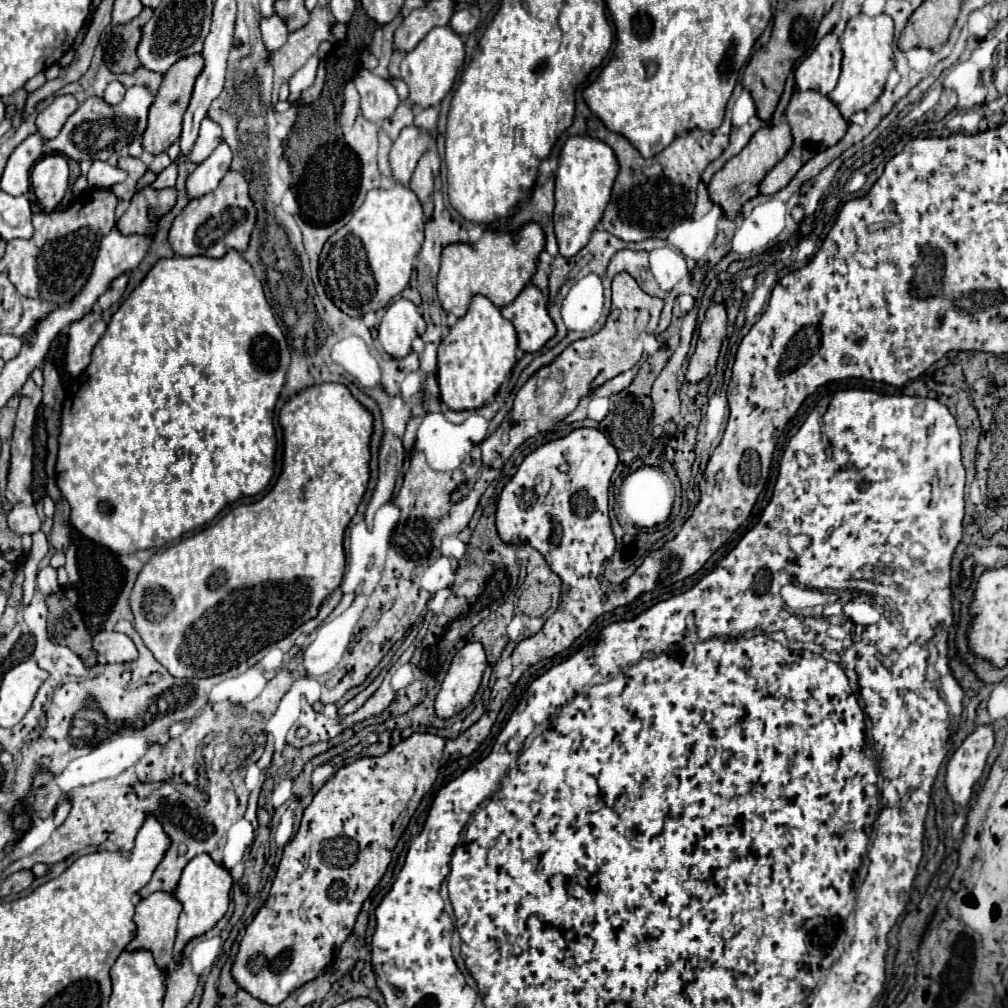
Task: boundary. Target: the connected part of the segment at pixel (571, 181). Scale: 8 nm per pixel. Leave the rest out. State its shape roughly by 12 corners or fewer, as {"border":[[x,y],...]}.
{"border":[[574,135],[556,171],[554,229],[574,257],[602,219],[620,165]]}

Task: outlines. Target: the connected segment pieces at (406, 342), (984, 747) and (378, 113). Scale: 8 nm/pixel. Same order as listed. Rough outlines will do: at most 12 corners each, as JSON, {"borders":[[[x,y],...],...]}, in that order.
{"borders":[[[408,299],[394,301],[378,339],[392,357],[406,357],[426,321]],[[964,739],[946,763],[946,791],[968,805],[994,739]],[[362,69],[354,85],[362,115],[380,121],[400,99],[388,79]]]}

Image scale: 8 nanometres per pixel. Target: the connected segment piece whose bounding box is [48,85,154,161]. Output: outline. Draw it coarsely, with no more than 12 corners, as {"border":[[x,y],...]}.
{"border":[[130,87],[118,105],[86,99],[52,151],[108,161],[146,131],[154,91]]}

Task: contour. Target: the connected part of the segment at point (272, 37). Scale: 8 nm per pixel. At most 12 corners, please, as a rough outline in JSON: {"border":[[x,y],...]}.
{"border":[[274,15],[262,19],[262,39],[270,53],[288,37],[286,23]]}

